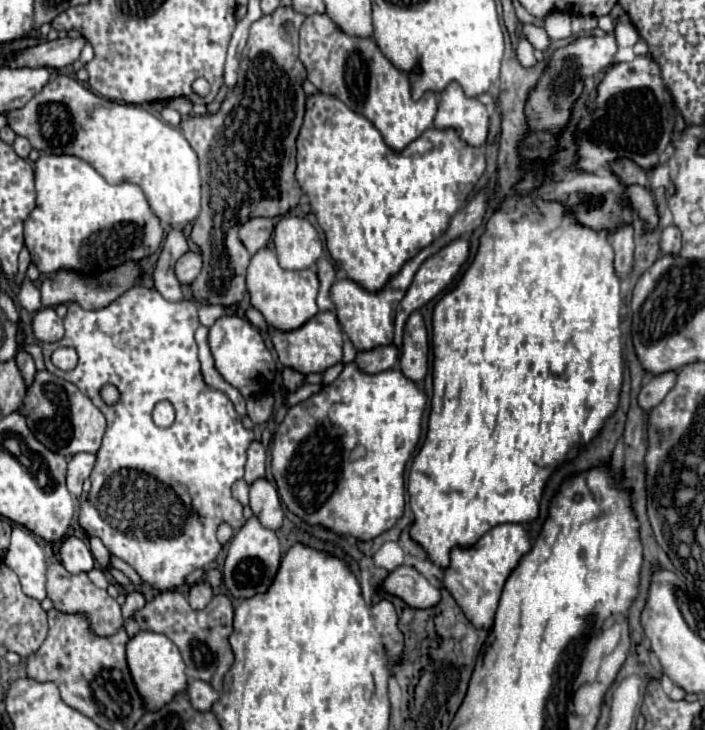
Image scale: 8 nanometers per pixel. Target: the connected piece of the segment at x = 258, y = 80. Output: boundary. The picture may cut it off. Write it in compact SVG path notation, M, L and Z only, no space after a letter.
M278 7L274 13L260 17L258 21L252 23L250 27L250 35L248 35L248 43L242 51L242 59L240 59L240 71L238 71L238 85L234 85L234 89L228 91L222 107L218 113L214 115L190 115L184 117L180 123L180 131L184 133L184 137L188 139L190 147L196 151L198 161L200 161L200 175L202 175L202 211L200 217L194 221L192 227L192 241L198 245L200 253L202 253L202 271L198 275L198 279L192 283L192 291L194 297L202 297L200 303L214 303L214 305L236 305L240 299L236 297L244 297L246 293L246 267L252 259L252 255L248 253L248 249L242 245L240 237L238 237L238 225L242 225L242 221L248 221L252 217L278 217L290 209L294 209L302 197L302 189L294 177L294 169L296 169L296 137L298 131L302 127L302 119L304 119L304 109L306 109L306 95L302 91L302 83L306 81L306 69L302 65L302 61L298 59L298 31L304 23L306 15L304 13L296 13L292 7Z

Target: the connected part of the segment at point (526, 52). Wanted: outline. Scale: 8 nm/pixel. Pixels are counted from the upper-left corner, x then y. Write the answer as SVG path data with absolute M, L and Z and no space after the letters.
M518 23L518 31L520 31L520 37L518 37L518 47L516 47L516 57L520 61L520 65L524 69L532 69L536 65L536 57L534 57L534 47L532 43L526 39L526 35L522 33L522 23Z

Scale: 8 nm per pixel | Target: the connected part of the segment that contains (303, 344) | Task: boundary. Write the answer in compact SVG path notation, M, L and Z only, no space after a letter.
M320 311L316 317L312 317L306 325L302 325L300 329L288 331L288 333L274 333L274 341L276 341L276 353L282 365L292 367L298 373L324 373L328 367L336 365L342 361L342 329L338 325L338 319L332 311Z

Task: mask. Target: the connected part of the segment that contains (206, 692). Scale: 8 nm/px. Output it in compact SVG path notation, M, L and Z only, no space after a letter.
M190 681L186 693L190 697L190 703L198 711L210 711L212 703L218 701L218 693L206 681Z

